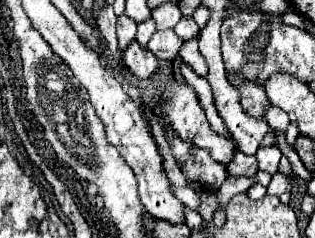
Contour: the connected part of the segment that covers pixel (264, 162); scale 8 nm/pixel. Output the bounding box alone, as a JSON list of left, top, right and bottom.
[256,146,282,174]

